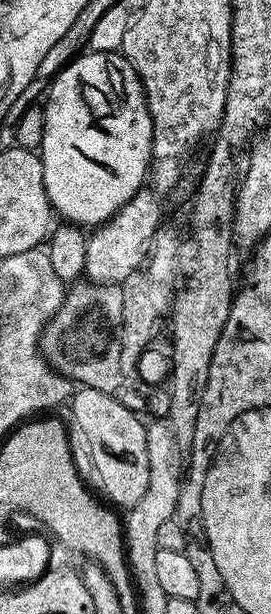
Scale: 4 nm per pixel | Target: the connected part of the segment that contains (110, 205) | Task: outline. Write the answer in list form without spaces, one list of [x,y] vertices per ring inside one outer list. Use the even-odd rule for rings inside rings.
[[[93,52],[80,54],[65,68],[60,68],[57,75],[50,81],[49,91],[45,96],[44,110],[44,138],[41,147],[41,159],[43,161],[43,177],[45,178],[45,194],[49,198],[51,207],[56,217],[62,218],[68,224],[77,224],[84,229],[91,230],[103,224],[131,201],[144,187],[143,179],[149,176],[149,169],[153,164],[151,143],[153,142],[153,122],[147,109],[147,96],[143,93],[143,87],[139,81],[139,75],[133,70],[133,66],[119,52]]]

